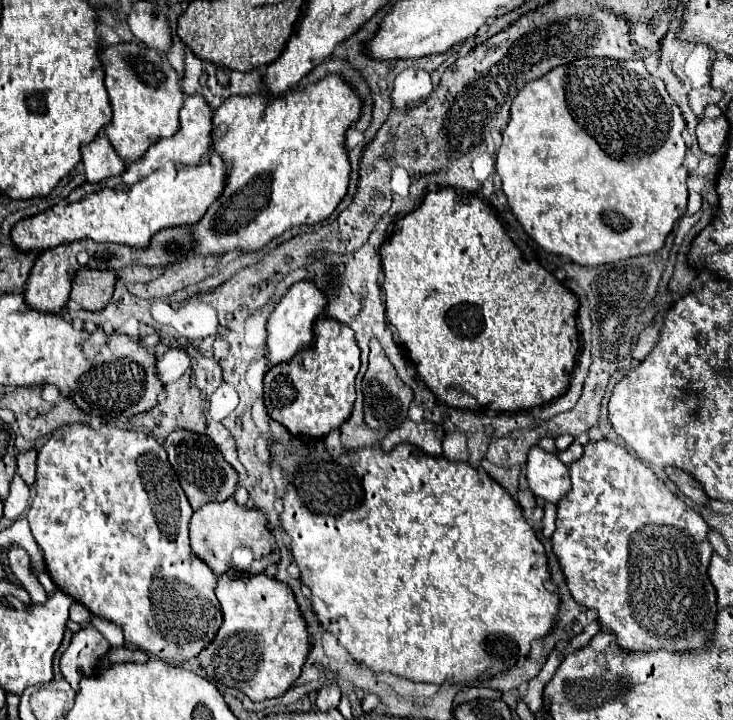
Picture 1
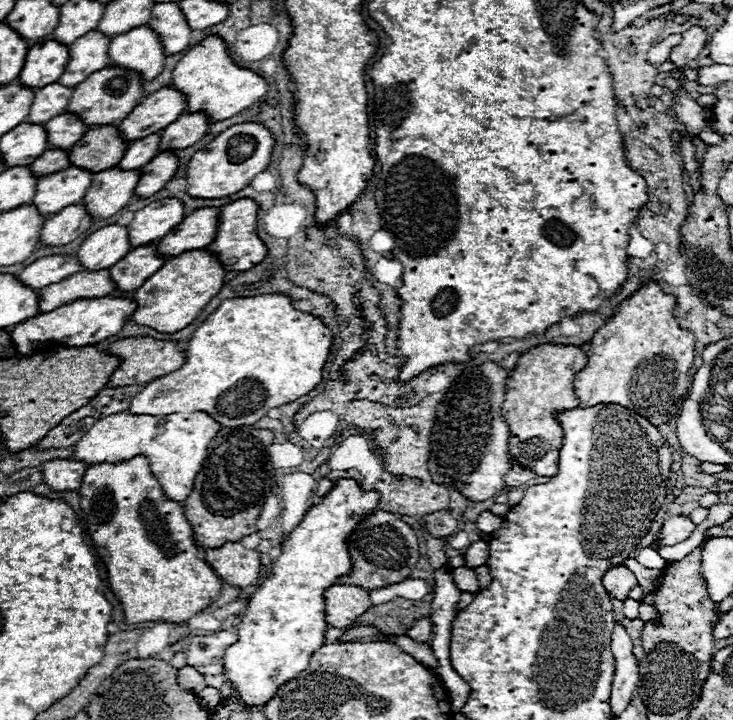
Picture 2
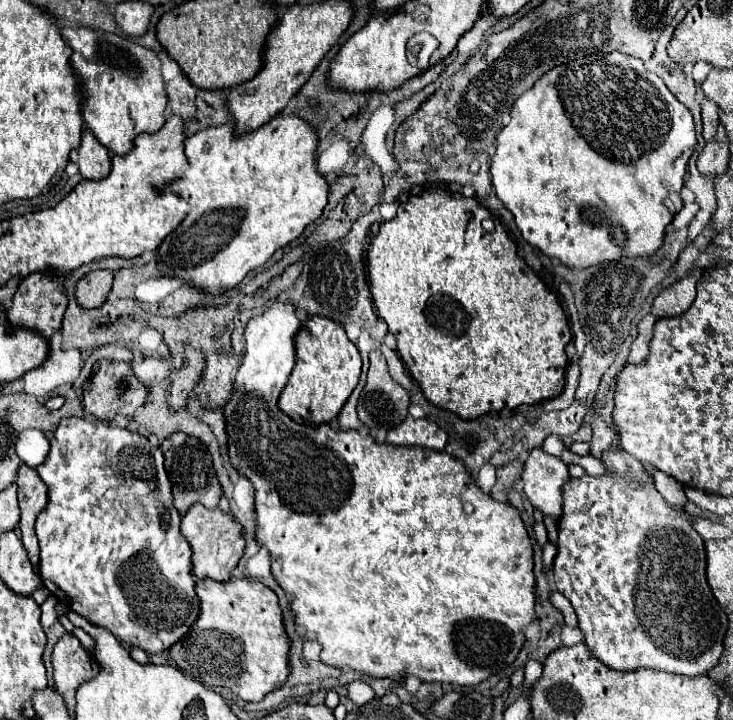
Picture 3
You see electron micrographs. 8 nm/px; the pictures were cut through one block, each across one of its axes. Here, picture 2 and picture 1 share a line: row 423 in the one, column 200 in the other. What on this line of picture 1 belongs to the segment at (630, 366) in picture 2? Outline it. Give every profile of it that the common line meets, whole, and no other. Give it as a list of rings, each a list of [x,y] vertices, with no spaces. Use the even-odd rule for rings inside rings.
[[[228,572],[218,578],[214,592],[224,616],[222,626],[196,660],[212,682],[244,692],[252,702],[282,696],[300,676],[310,648],[306,622],[292,590],[264,572],[254,576]]]

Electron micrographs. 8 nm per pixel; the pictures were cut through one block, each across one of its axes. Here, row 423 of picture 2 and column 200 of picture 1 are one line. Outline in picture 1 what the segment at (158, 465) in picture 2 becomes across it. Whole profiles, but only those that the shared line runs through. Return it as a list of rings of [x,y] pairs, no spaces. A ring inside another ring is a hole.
[[[188,96],[180,110],[180,130],[174,136],[162,138],[156,144],[152,144],[148,152],[140,160],[128,164],[122,174],[112,176],[110,180],[104,180],[100,184],[86,182],[80,188],[76,188],[66,200],[58,202],[54,208],[16,222],[10,232],[16,250],[20,254],[46,252],[60,244],[72,244],[82,238],[90,238],[94,242],[126,244],[134,250],[140,250],[148,248],[152,236],[164,228],[194,224],[196,218],[200,218],[200,214],[206,212],[206,208],[214,202],[214,198],[218,198],[218,194],[222,194],[224,188],[224,172],[206,166],[208,148],[212,144],[210,132],[212,132],[212,110],[208,110],[204,98]]]

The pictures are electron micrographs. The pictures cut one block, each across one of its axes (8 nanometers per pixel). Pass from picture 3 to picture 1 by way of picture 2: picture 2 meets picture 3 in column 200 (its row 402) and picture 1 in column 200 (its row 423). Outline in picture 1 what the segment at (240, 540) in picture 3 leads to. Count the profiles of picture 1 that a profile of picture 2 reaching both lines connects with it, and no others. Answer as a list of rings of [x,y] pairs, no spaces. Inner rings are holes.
[[[228,498],[224,502],[216,502],[216,504],[212,504],[212,502],[202,504],[192,514],[190,524],[192,524],[192,550],[194,550],[194,554],[200,556],[202,562],[208,564],[208,568],[216,576],[222,576],[224,572],[230,570],[230,554],[238,546],[248,546],[254,552],[254,562],[250,566],[250,574],[264,572],[268,566],[275,565],[280,559],[276,540],[266,528],[264,512],[238,506],[232,498]]]

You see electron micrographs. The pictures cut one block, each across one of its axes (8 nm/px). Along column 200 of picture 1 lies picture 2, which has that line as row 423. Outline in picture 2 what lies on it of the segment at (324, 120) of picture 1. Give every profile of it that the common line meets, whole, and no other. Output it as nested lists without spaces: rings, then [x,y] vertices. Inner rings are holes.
[[[262,294],[262,296],[254,296],[254,298],[230,298],[230,300],[224,300],[220,304],[220,308],[216,312],[212,312],[198,328],[196,332],[192,334],[192,338],[186,342],[186,362],[176,370],[176,372],[170,372],[158,380],[152,380],[150,384],[144,386],[144,390],[140,394],[136,394],[128,406],[128,412],[132,414],[148,414],[148,416],[168,416],[168,414],[174,414],[174,412],[206,412],[210,416],[214,416],[214,420],[220,424],[220,426],[228,426],[228,428],[236,428],[236,426],[252,426],[256,424],[260,418],[264,418],[268,414],[268,410],[272,408],[278,408],[278,406],[284,406],[292,400],[298,400],[300,396],[306,396],[310,390],[314,390],[322,378],[322,368],[328,360],[328,352],[330,352],[330,346],[332,346],[332,332],[314,316],[308,316],[306,312],[300,312],[292,306],[292,302],[284,296],[284,294]]]

